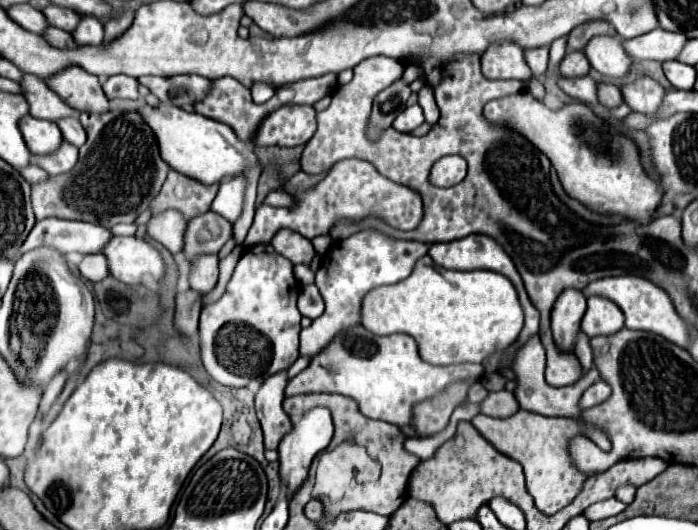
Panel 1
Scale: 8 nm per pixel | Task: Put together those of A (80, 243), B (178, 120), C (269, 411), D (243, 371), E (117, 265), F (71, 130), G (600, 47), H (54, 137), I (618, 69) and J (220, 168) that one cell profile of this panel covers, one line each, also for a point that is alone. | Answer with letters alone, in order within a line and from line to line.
A
B J
C
D
E
F
G I
H

